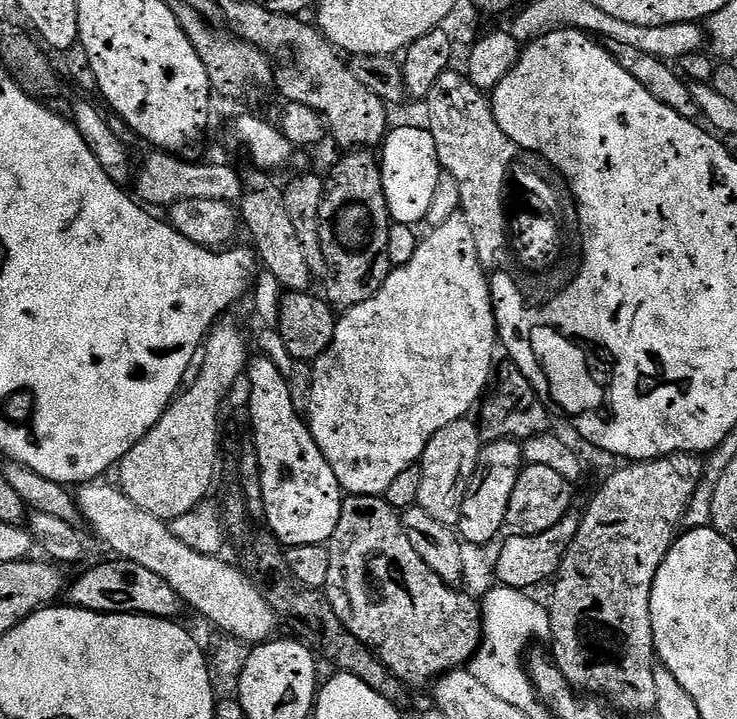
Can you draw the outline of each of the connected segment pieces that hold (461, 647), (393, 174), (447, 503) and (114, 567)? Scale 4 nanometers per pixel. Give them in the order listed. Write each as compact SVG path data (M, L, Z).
M345 495L344 505L338 518L338 526L326 547L330 554L330 571L326 577L326 586L323 591L327 595L330 606L334 606L334 614L338 614L338 618L342 618L346 630L350 630L350 634L354 634L354 638L358 638L358 642L362 642L368 647L399 680L404 681L409 686L428 683L431 685L444 673L463 669L476 655L480 648L480 639L484 636L484 614L477 597L459 587L442 582L442 578L438 578L438 574L434 574L434 570L430 570L430 566L426 566L426 562L422 562L422 558L418 558L418 554L414 554L414 546L410 546L410 538L406 538L401 513L397 509L391 508L383 496Z
M391 129L382 145L384 156L379 157L382 190L386 194L388 215L398 224L420 226L425 223L441 174L435 163L428 164L427 158L420 156L420 138L422 132L418 129Z
M472 418L450 422L450 426L442 426L442 430L438 430L434 438L430 438L426 450L418 461L422 474L418 506L426 510L430 518L438 518L438 522L443 524L459 525L462 502L476 473L481 447L480 430L477 421Z
M112 558L109 564L100 564L82 573L73 584L71 581L66 588L66 600L73 608L98 614L134 614L163 620L176 620L179 612L186 608L166 578L158 578L158 574L146 570L146 566L138 566L138 562L119 558Z

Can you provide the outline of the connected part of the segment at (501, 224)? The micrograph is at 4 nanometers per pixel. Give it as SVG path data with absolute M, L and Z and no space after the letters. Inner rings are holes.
M447 70L442 73L428 94L428 101L432 107L432 126L430 140L436 147L435 159L439 167L454 176L454 182L458 182L458 194L460 195L460 212L470 222L470 230L474 230L474 246L482 254L488 250L494 250L506 240L506 218L510 215L509 209L503 209L500 204L500 192L502 191L504 170L512 166L512 161L517 157L517 149L511 147L504 137L497 132L494 125L491 99L480 89L474 87L468 81L467 75Z

